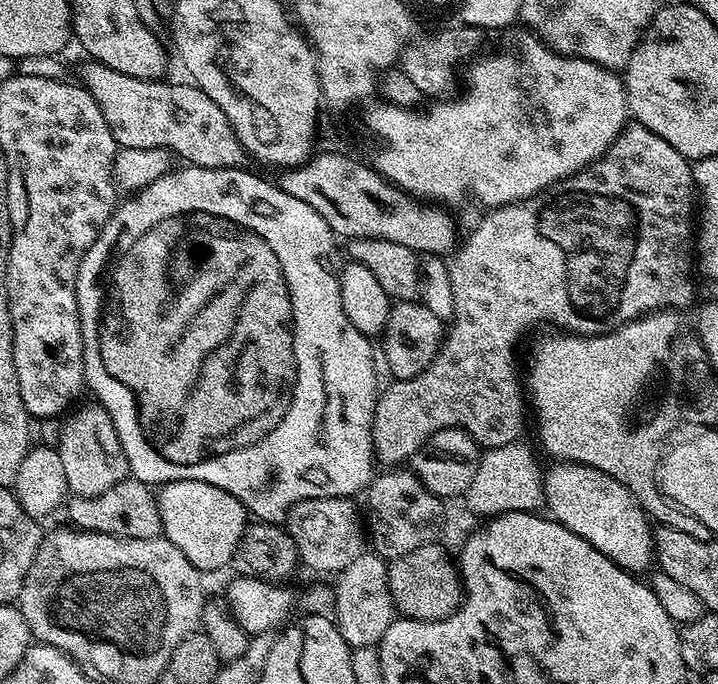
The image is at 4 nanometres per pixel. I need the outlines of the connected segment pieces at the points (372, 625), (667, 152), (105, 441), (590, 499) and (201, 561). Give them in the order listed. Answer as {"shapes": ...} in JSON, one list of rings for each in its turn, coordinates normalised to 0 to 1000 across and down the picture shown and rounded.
{"shapes":[[[[507,804],[467,844],[468,886],[465,911],[486,947],[521,947],[528,943],[532,927],[546,914],[549,890],[540,855],[542,820],[517,804]]],[[[884,178],[870,180],[869,189],[855,202],[855,208],[838,227],[809,251],[791,257],[786,263],[758,275],[738,289],[724,292],[720,298],[701,298],[698,304],[675,308],[671,325],[653,345],[645,346],[643,355],[634,364],[624,387],[630,428],[632,430],[632,462],[623,475],[618,496],[613,499],[613,510],[604,529],[588,547],[575,556],[546,556],[542,567],[528,575],[524,582],[524,598],[518,613],[518,659],[522,671],[535,681],[557,681],[572,674],[574,665],[589,652],[610,629],[641,626],[652,632],[655,640],[678,658],[694,652],[705,652],[726,642],[730,626],[730,602],[733,608],[733,573],[727,566],[727,550],[719,545],[719,503],[724,491],[730,491],[751,468],[765,468],[770,481],[784,482],[804,491],[836,491],[840,485],[852,485],[879,468],[900,462],[915,453],[954,453],[964,444],[972,427],[972,415],[967,408],[967,386],[958,382],[958,361],[967,357],[967,265],[965,241],[928,202],[916,202],[900,184]]],[[[132,588],[109,596],[93,610],[95,615],[88,615],[81,659],[92,692],[96,721],[102,727],[135,725],[153,716],[153,711],[180,700],[178,677],[170,658],[170,646],[164,646],[164,629],[159,629],[159,617],[150,601]]],[[[774,675],[767,683],[756,692],[762,753],[788,769],[794,781],[816,787],[827,804],[844,810],[870,836],[901,838],[911,825],[911,772],[880,718],[859,697],[827,687],[827,681]]],[[[244,702],[235,708],[224,708],[220,713],[217,728],[220,746],[226,757],[226,782],[281,839],[301,836],[305,830],[318,830],[323,823],[325,813],[329,811],[329,801],[334,797],[334,788],[340,784],[340,776],[345,773],[348,765],[348,750],[326,722],[309,716],[304,711],[292,711],[292,705],[276,705],[274,702]]]]}

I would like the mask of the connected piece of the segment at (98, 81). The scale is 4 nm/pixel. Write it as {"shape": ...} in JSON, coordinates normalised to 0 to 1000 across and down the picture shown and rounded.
{"shape":[[[124,86],[121,92],[111,105],[110,121],[136,149],[142,173],[148,173],[148,184],[153,184],[167,216],[233,216],[270,246],[331,246],[341,238],[340,215],[334,212],[334,203],[326,196],[315,167],[292,149],[292,137],[272,123],[228,123],[227,115],[181,114],[181,108],[164,108],[164,102],[153,102],[153,96],[142,96],[131,86]]]}

